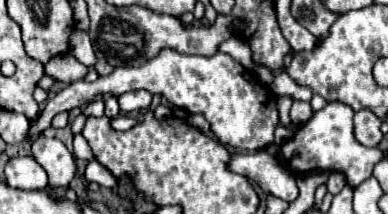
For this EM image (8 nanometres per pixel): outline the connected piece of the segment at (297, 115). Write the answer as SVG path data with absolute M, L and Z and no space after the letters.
M293 101L293 107L291 107L291 121L293 121L295 125L307 123L307 121L311 119L311 115L313 115L313 109L311 109L309 103L305 103L305 101Z

